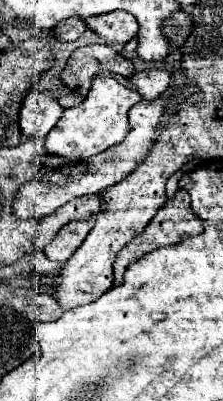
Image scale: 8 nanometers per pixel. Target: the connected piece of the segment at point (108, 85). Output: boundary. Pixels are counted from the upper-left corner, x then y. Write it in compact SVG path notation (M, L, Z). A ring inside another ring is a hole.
M103 75L93 79L93 87L83 103L65 109L53 131L45 139L45 153L66 157L72 161L87 160L123 141L129 133L128 111L139 103L139 93L127 89L117 79Z

